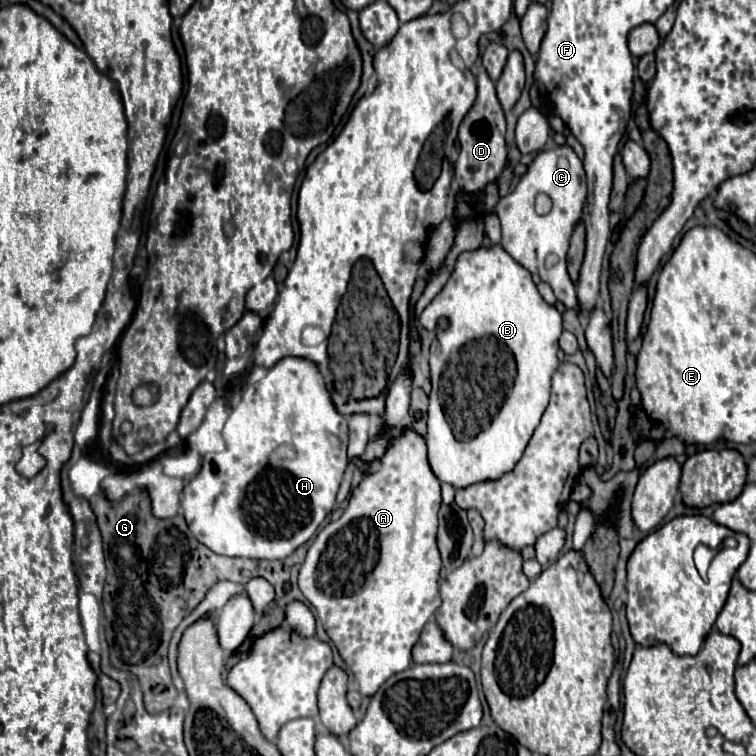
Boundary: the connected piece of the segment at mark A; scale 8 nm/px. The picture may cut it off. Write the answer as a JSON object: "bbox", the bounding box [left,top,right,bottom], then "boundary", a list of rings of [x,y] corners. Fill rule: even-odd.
{"bbox":[299,429,441,697],"boundary":[[[405,429],[391,441],[381,457],[381,467],[351,491],[343,515],[319,531],[301,565],[299,589],[317,609],[327,635],[339,649],[345,665],[353,671],[359,691],[367,697],[371,697],[387,677],[409,667],[411,649],[423,625],[441,605],[441,557],[435,545],[439,505],[441,485],[429,467],[425,439],[413,429]]]}

